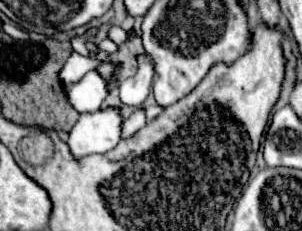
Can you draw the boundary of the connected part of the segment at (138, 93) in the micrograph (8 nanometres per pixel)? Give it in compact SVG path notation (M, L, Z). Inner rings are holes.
M148 55L138 57L138 73L130 79L124 79L120 83L120 101L124 105L132 105L132 107L140 107L146 97L150 95L150 83L152 83L152 75L154 75L154 65L152 59Z

